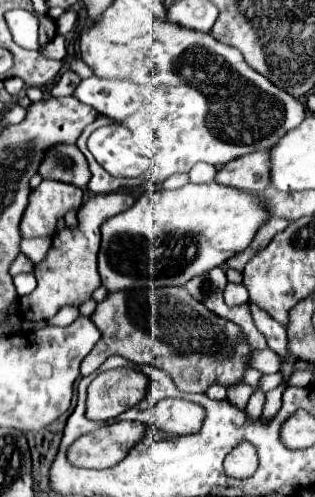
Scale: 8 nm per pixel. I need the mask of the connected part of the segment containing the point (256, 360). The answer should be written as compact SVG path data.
M270 349L252 351L248 363L260 373L278 373L278 355L274 355Z

